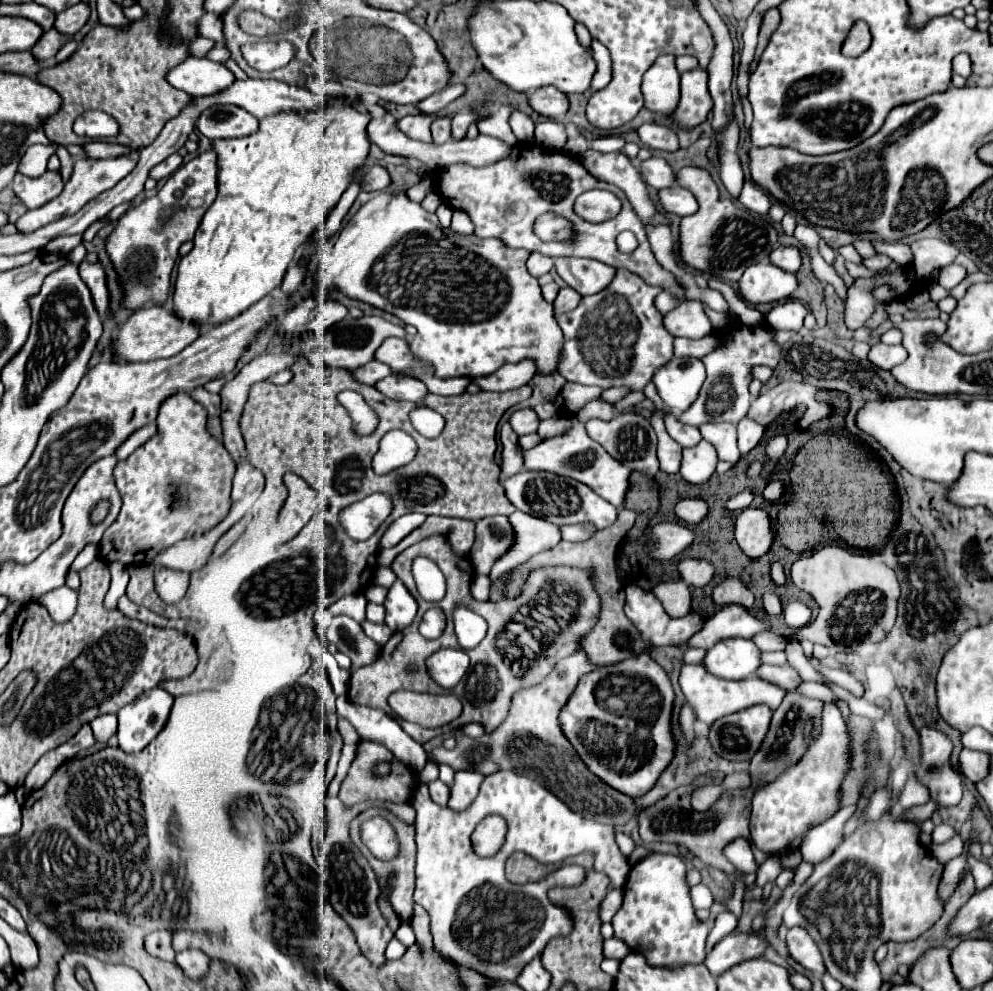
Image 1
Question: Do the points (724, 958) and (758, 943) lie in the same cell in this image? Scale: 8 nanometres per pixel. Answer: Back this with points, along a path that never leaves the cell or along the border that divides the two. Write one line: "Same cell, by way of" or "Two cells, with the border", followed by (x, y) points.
Same cell, by way of (724, 959)

